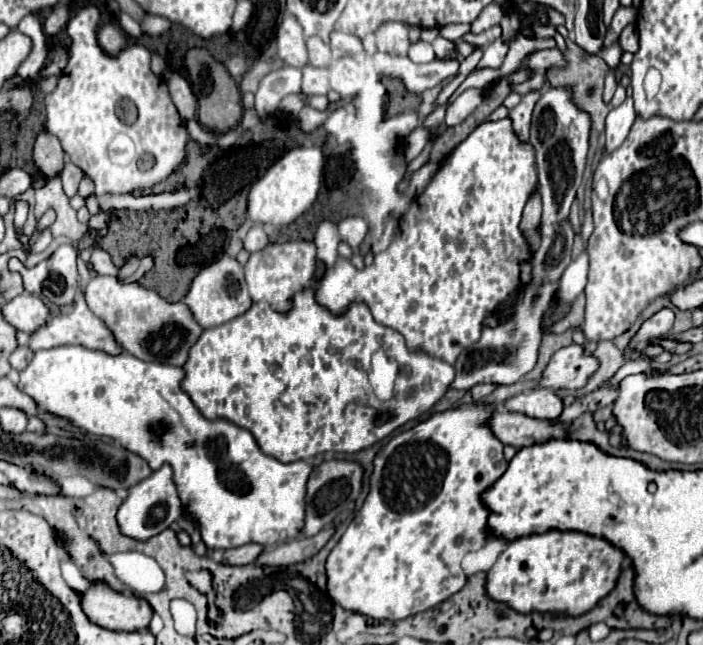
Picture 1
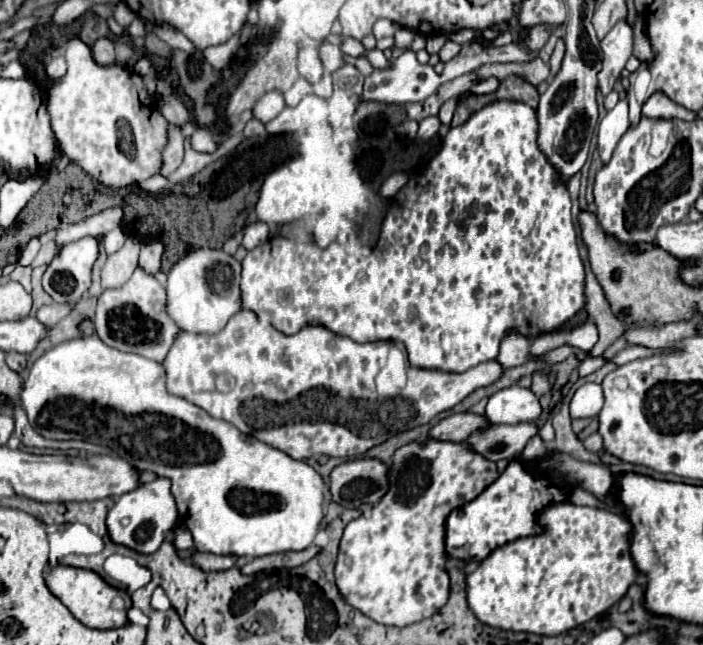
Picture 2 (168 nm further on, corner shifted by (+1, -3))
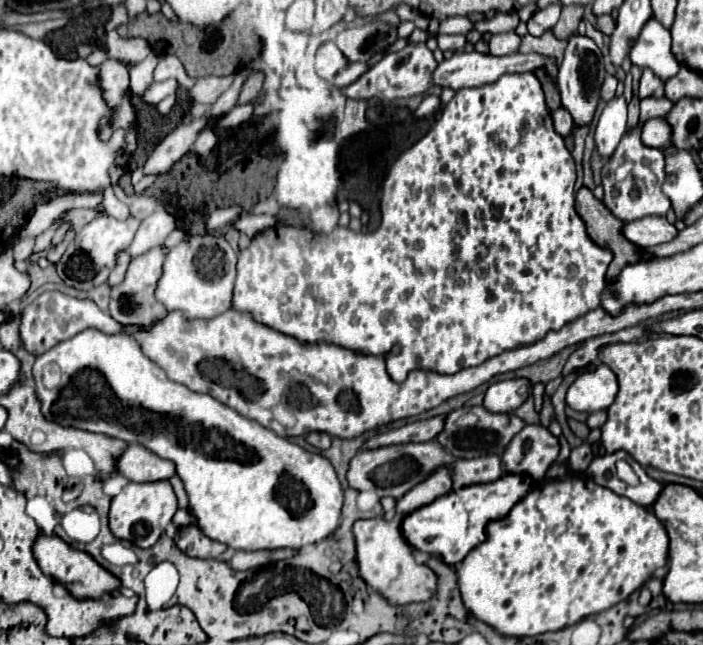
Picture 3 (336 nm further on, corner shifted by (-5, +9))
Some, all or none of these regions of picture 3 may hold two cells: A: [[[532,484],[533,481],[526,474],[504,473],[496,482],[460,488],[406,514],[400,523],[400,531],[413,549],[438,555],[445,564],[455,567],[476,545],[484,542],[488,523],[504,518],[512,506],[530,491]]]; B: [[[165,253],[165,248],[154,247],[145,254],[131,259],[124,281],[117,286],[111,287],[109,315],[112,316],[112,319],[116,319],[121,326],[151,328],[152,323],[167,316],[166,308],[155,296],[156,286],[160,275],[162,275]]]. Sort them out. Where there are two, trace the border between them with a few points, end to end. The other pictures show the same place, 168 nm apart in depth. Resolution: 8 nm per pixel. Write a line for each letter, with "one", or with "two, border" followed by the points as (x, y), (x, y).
A: one
B: one

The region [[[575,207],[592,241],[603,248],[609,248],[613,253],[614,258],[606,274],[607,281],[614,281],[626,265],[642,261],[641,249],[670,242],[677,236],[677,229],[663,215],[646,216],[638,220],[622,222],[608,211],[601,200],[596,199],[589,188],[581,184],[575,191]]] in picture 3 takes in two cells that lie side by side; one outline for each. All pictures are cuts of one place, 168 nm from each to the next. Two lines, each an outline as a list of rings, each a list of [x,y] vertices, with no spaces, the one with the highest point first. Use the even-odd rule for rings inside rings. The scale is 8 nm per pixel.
[[[581,184],[575,191],[575,207],[592,241],[613,253],[614,258],[606,274],[607,281],[614,281],[626,265],[642,261],[641,248],[628,242],[622,234],[624,222],[613,216],[604,203]]]
[[[652,215],[624,222],[622,234],[637,248],[645,249],[670,242],[677,236],[677,229],[663,215]]]

